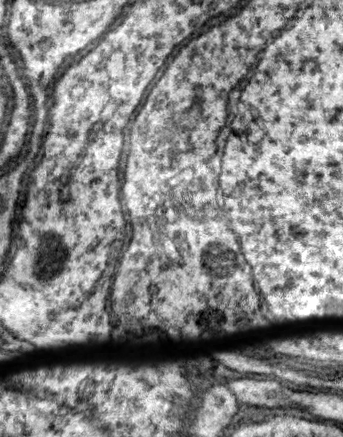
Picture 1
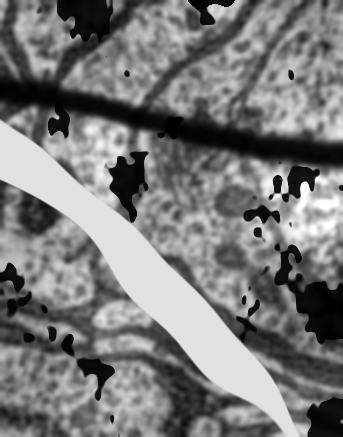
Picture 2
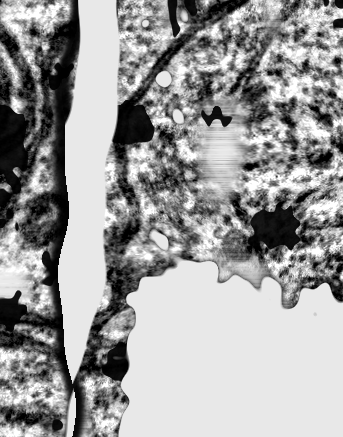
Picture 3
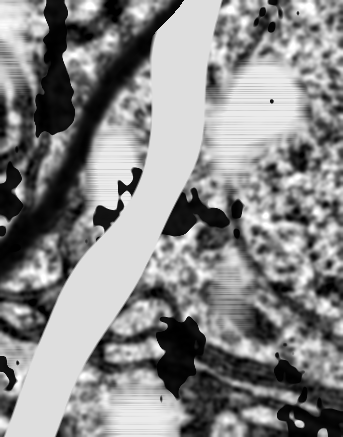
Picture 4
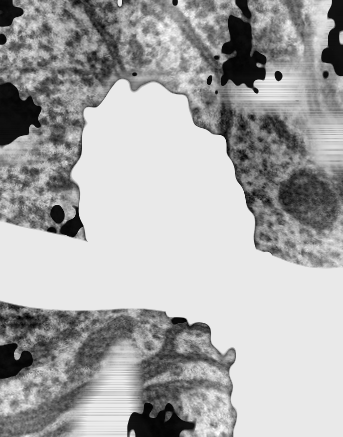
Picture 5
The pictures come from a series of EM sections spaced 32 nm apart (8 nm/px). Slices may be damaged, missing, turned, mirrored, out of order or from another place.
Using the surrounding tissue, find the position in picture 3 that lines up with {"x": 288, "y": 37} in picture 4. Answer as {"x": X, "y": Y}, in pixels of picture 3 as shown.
{"x": 295, "y": 43}

